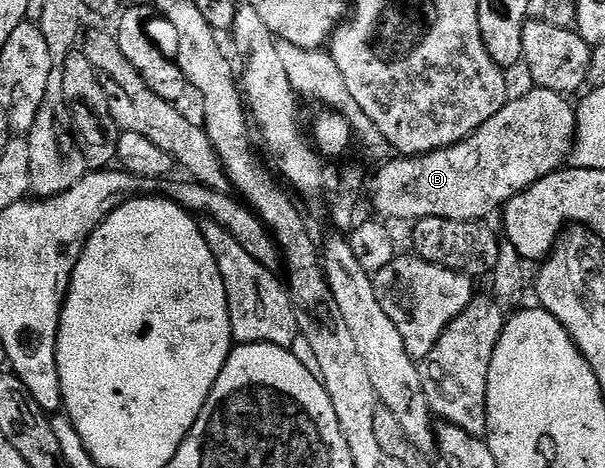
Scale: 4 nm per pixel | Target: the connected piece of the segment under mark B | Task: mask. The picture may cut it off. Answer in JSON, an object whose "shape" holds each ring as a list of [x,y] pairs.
{"shape":[[[532,86],[524,95],[508,98],[507,103],[494,117],[489,117],[481,129],[467,139],[434,151],[428,155],[391,157],[375,175],[371,183],[370,206],[375,206],[376,216],[384,220],[425,217],[445,217],[453,221],[483,221],[506,207],[514,195],[520,195],[526,187],[541,181],[546,175],[560,170],[571,158],[571,146],[575,144],[575,107],[566,94]]]}

